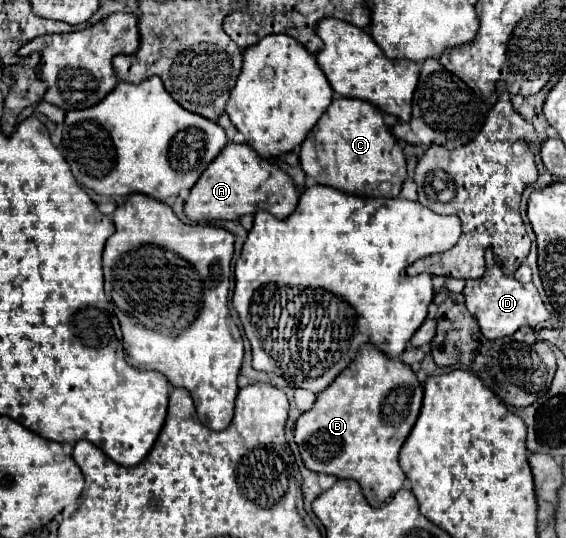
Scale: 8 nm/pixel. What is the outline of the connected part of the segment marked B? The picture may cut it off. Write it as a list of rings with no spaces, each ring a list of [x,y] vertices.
[[[370,342],[360,346],[344,374],[320,392],[314,406],[296,420],[294,440],[306,468],[352,478],[362,486],[370,506],[382,506],[406,480],[398,464],[398,452],[416,424],[422,394],[422,386],[408,364],[388,360]]]

